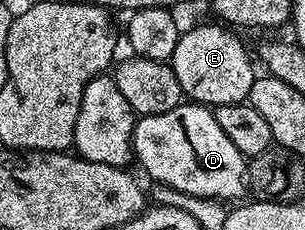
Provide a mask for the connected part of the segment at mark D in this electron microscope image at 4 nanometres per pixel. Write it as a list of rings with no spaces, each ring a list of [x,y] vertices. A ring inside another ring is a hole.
[[[192,100],[171,108],[171,112],[147,114],[138,117],[133,129],[133,157],[136,165],[141,165],[154,179],[154,183],[170,186],[181,192],[187,192],[200,198],[215,198],[226,204],[241,200],[247,194],[247,159],[244,154],[231,144],[231,139],[223,128],[219,128],[219,120],[215,120],[213,110]]]

